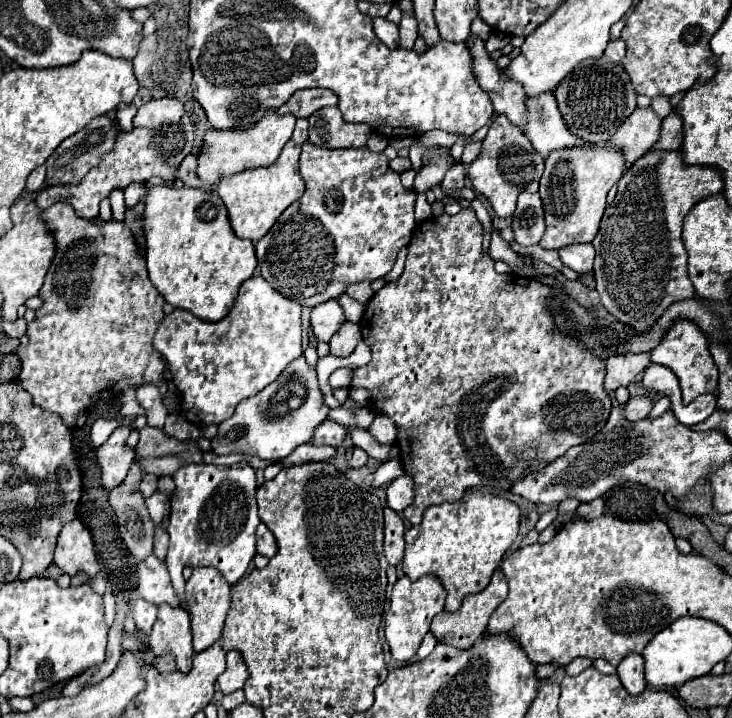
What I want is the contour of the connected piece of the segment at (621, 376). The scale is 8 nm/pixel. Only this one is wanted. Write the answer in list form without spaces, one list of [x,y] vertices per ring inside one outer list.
[[[626,353],[614,355],[606,361],[606,379],[604,389],[614,391],[618,387],[626,387],[638,373],[642,373],[650,365],[650,353]]]

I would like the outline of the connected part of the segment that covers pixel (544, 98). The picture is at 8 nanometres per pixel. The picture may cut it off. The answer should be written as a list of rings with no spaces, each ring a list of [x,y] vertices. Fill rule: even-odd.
[[[542,93],[538,97],[528,97],[526,107],[528,107],[528,125],[524,133],[542,157],[548,157],[548,153],[554,149],[584,145],[582,139],[574,137],[566,129],[562,115],[556,107],[554,93]]]

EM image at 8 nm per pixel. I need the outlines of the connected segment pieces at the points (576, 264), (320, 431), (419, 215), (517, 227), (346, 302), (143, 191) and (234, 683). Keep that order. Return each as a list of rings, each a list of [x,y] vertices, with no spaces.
[[[590,243],[580,245],[568,245],[558,251],[560,259],[566,267],[574,269],[576,273],[592,273],[594,265],[594,247]]]
[[[322,421],[318,427],[316,427],[316,433],[312,437],[312,445],[330,445],[330,447],[338,447],[342,445],[344,437],[346,437],[348,429],[334,423],[334,421]]]
[[[424,193],[417,194],[414,216],[416,223],[421,223],[422,221],[432,217],[431,204],[427,201]]]
[[[520,193],[518,207],[512,215],[516,243],[522,247],[536,245],[544,233],[544,209],[538,193]]]
[[[342,294],[338,301],[344,311],[345,317],[348,321],[359,324],[362,321],[365,306],[360,304],[355,299],[349,297],[347,294]]]
[[[130,183],[126,189],[124,189],[124,197],[126,197],[126,207],[132,207],[136,205],[142,197],[148,195],[148,187],[146,183]]]
[[[228,651],[226,653],[226,669],[224,673],[218,677],[218,687],[224,695],[236,691],[236,689],[242,689],[242,685],[246,683],[248,679],[248,667],[244,665],[244,659],[238,651]]]

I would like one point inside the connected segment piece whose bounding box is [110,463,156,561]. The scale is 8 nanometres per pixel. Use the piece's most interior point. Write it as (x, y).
(136, 528)

